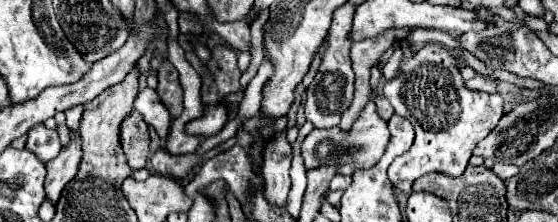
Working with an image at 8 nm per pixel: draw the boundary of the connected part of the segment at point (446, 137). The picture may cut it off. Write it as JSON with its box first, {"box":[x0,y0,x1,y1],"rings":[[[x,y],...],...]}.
{"box":[382,43,504,195],"rings":[[[428,43],[412,55],[412,59],[402,63],[396,79],[382,87],[382,93],[392,103],[394,111],[412,121],[416,131],[410,151],[396,157],[388,167],[392,185],[406,195],[412,193],[412,183],[424,173],[438,171],[458,177],[466,169],[478,141],[482,141],[504,115],[502,97],[498,93],[466,89],[456,65],[458,61],[450,51],[438,43]]]}

